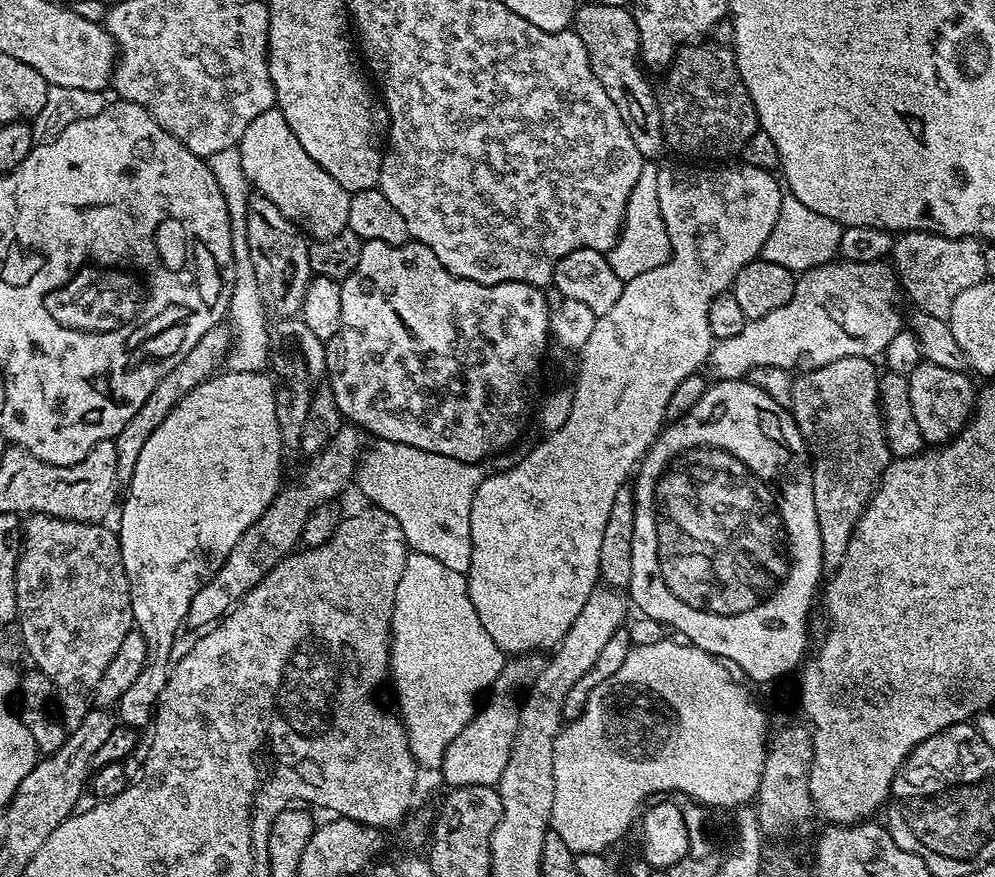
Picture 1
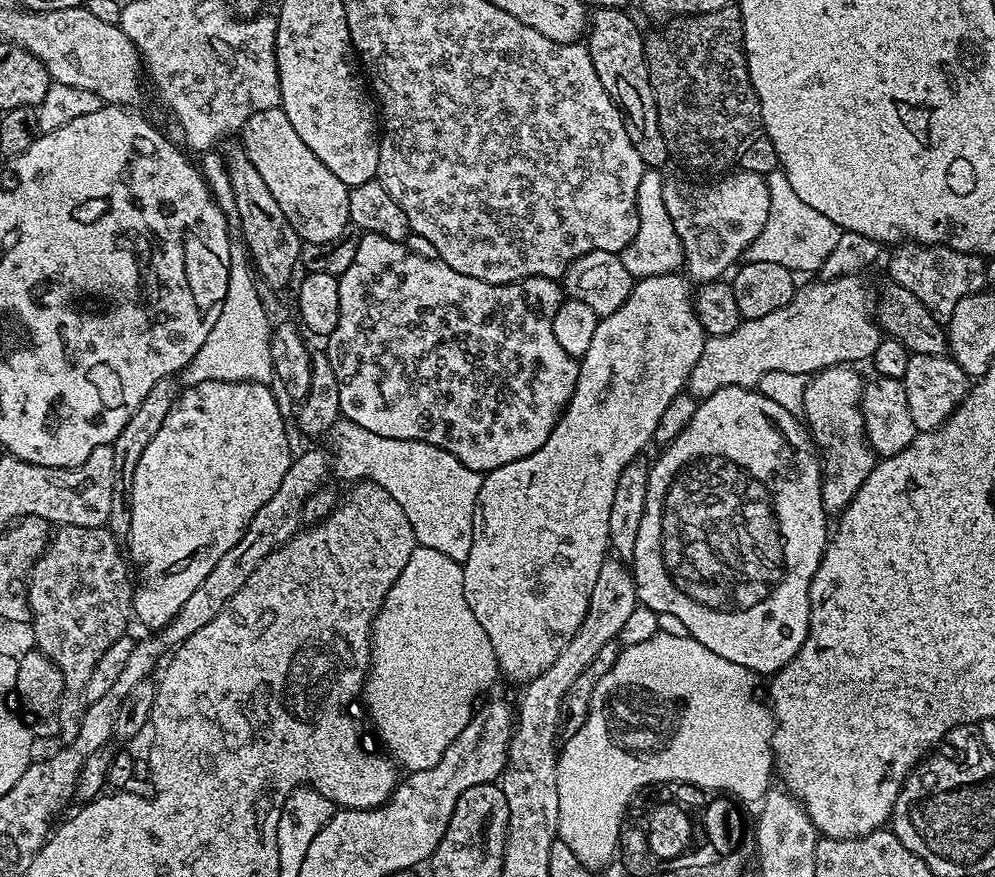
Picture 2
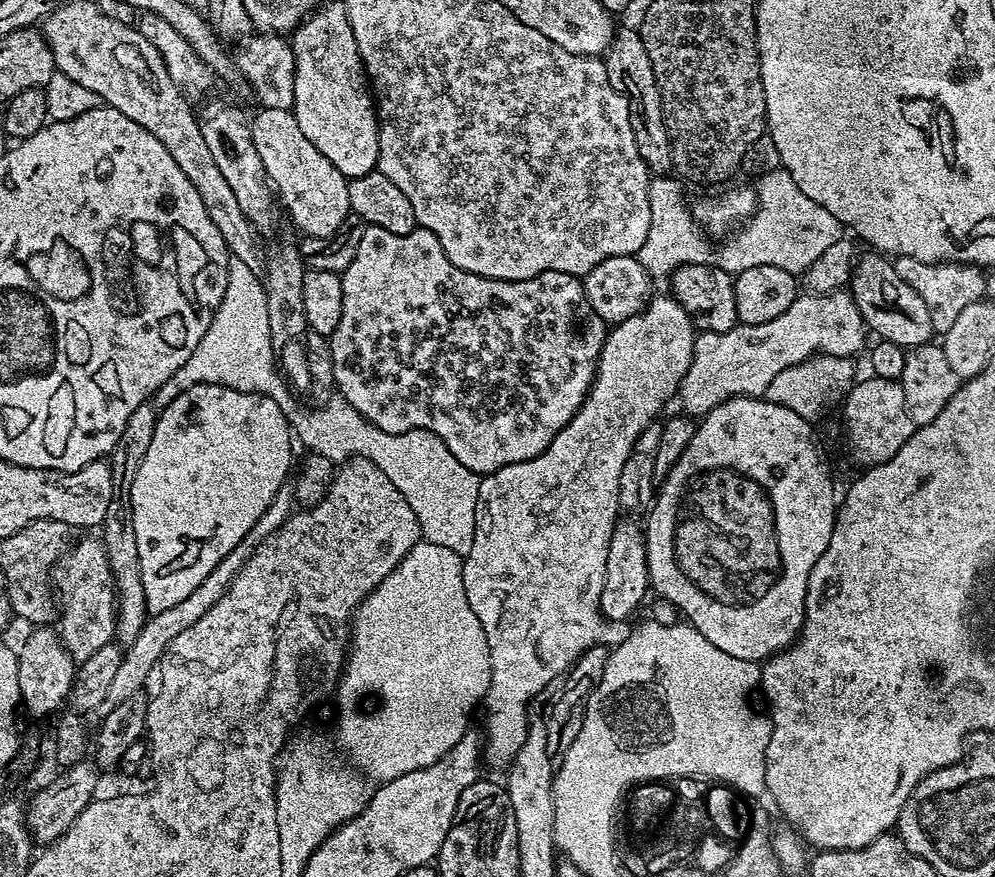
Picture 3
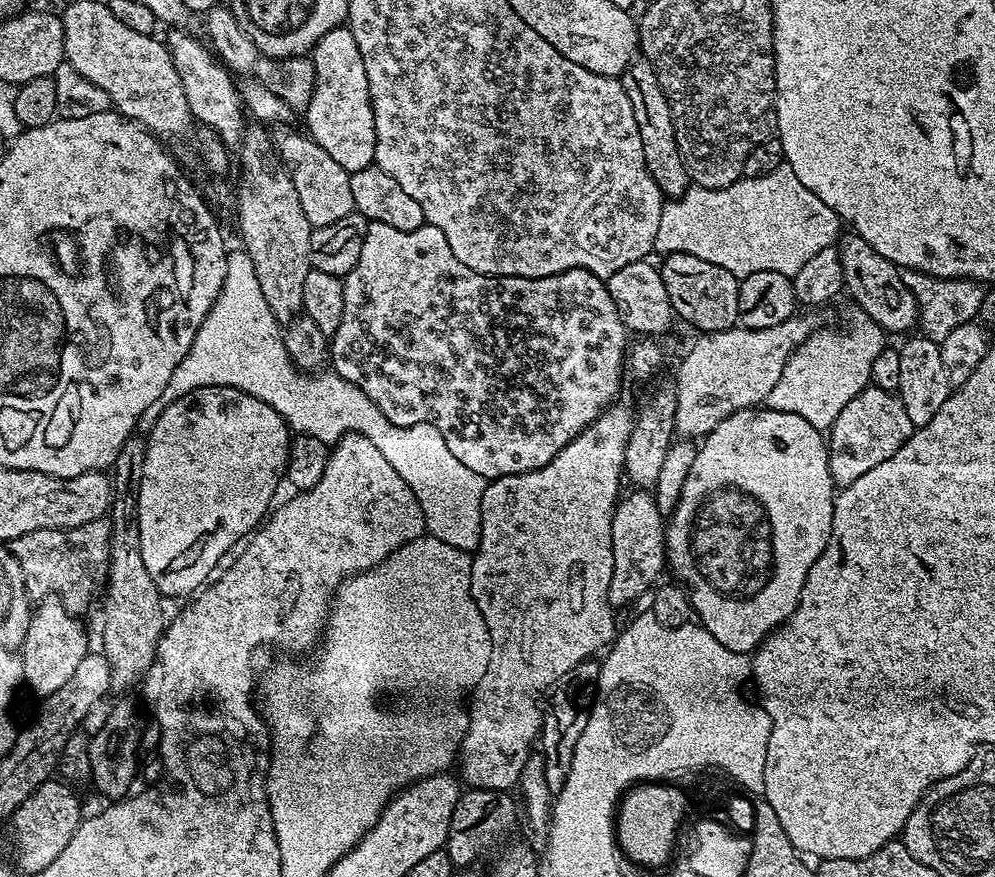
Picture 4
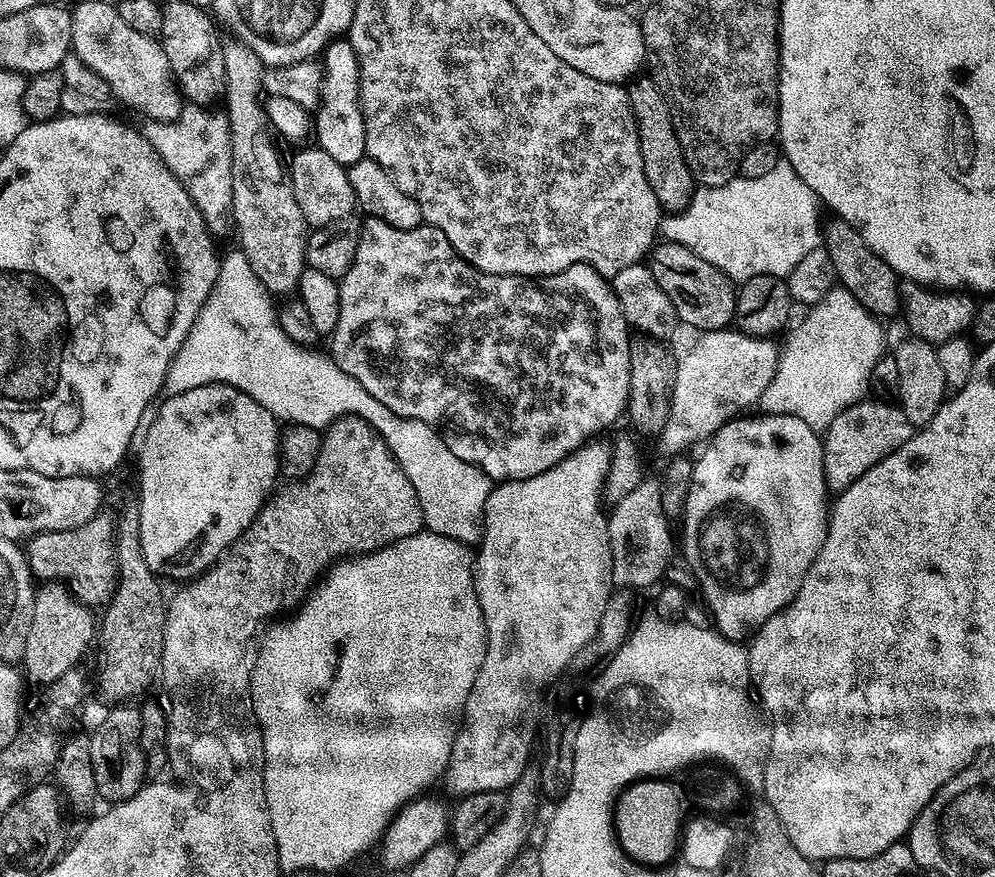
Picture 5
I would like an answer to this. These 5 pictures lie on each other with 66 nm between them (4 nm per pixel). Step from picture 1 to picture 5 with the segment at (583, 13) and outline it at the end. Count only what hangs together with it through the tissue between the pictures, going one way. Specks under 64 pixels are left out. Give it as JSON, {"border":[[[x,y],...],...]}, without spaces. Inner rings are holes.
{"border":[[[636,78],[627,85],[628,101],[636,119],[638,142],[642,150],[642,162],[646,170],[646,182],[650,182],[650,190],[654,190],[654,198],[658,198],[661,209],[665,213],[683,212],[692,201],[692,194],[698,184],[694,173],[686,162],[682,146],[678,142],[676,127],[672,121],[672,113],[668,100],[664,97],[655,80]]]}

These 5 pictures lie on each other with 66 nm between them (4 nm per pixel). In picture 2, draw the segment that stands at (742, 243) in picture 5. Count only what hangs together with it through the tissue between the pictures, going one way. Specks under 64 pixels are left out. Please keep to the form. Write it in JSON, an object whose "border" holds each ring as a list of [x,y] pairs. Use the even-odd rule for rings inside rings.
{"border":[[[645,170],[642,182],[638,182],[638,234],[619,253],[620,261],[630,270],[633,278],[661,276],[667,272],[676,272],[684,264],[684,247],[680,245],[678,234],[674,230],[674,222],[666,212],[664,201],[665,181],[660,180],[661,173],[656,170]],[[784,171],[771,172],[766,179],[770,190],[770,218],[766,218],[762,234],[758,234],[758,238],[754,238],[748,247],[747,262],[774,262],[778,266],[786,266],[794,274],[819,273],[822,262],[826,262],[827,256],[834,251],[842,229],[830,222],[826,214],[802,202]]]}

